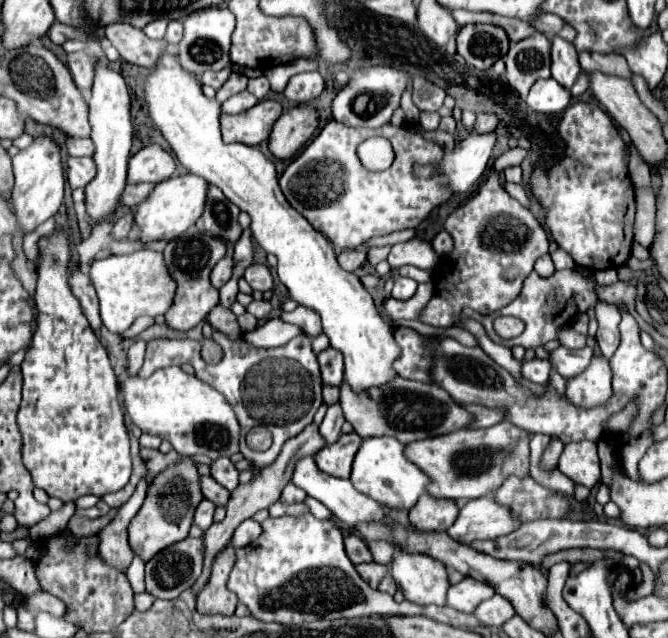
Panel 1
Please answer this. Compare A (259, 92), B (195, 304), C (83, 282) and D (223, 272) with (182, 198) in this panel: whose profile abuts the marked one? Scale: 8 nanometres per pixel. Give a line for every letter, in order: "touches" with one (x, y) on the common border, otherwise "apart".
A: apart
B: touches (176, 237)
C: apart
D: apart

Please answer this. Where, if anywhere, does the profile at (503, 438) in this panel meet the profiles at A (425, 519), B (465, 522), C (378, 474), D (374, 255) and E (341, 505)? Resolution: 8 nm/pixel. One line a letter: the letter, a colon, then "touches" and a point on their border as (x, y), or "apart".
A: touches (442, 498)
B: touches (476, 497)
C: touches (416, 467)
D: apart
E: apart

